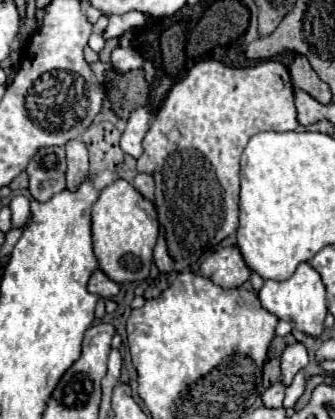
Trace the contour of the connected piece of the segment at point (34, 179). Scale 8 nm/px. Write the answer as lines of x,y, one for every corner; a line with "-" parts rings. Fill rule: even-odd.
43,147
27,165
29,193
37,201
47,201
65,189
65,151
63,147

